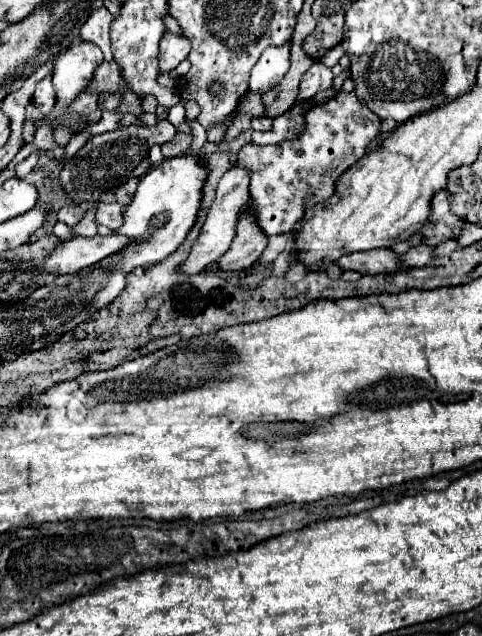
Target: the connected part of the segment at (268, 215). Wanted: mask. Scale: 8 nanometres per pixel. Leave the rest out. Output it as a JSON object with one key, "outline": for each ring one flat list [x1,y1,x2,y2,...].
{"outline":[[337,92,329,102,311,108,305,116,305,130,297,140,275,146,247,144,239,150,235,164,251,170,251,202,257,222,267,236,291,232,303,220,305,210,333,196,337,178,353,166,367,144,381,134,381,120,359,102,355,92]]}

